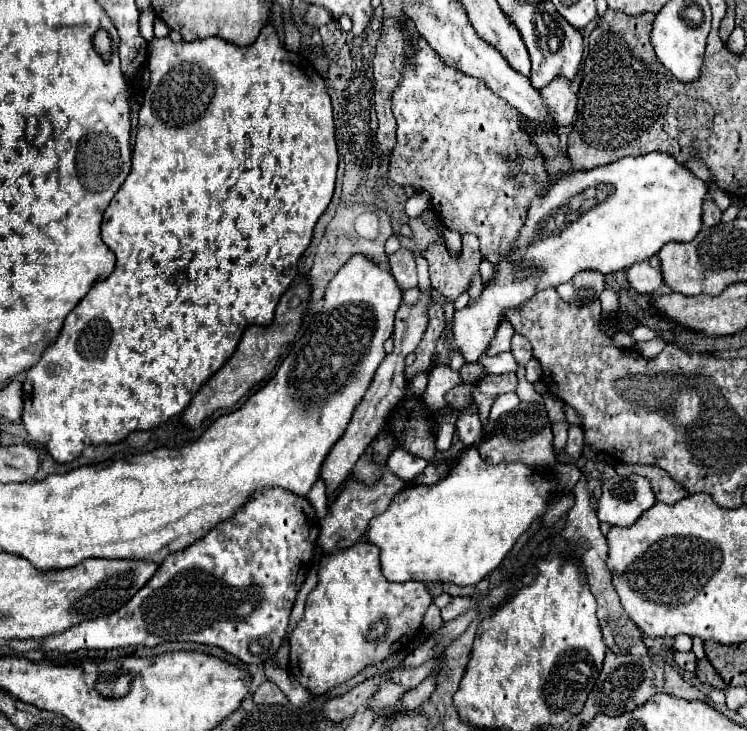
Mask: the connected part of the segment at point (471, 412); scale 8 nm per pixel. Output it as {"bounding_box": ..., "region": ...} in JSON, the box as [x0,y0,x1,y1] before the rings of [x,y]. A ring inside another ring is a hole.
{"bounding_box":[456,406,484,448],"region":[[[474,406],[460,412],[460,416],[456,420],[456,432],[458,432],[458,438],[464,442],[466,448],[482,442],[482,438],[484,438],[482,424],[478,420],[478,414],[476,414]]]}

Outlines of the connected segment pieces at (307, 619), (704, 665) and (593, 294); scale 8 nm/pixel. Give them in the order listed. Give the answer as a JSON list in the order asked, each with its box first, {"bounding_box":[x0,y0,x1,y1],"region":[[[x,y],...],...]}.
[{"bounding_box":[288,540,432,694],"region":[[[360,540],[358,544],[344,548],[342,552],[330,552],[318,562],[318,584],[308,594],[306,610],[294,634],[290,634],[290,666],[288,672],[310,692],[322,694],[332,690],[334,686],[354,678],[362,668],[378,664],[402,650],[420,630],[422,618],[432,604],[432,596],[428,594],[422,582],[404,582],[394,584],[388,582],[380,568],[380,548],[368,540]]]},{"bounding_box":[696,660,726,690],"region":[[[700,660],[700,662],[698,662],[696,676],[698,676],[698,678],[700,678],[700,682],[704,682],[704,684],[710,684],[710,686],[720,688],[720,690],[724,690],[724,688],[726,688],[726,684],[722,682],[722,678],[716,674],[716,670],[712,668],[712,664],[710,664],[708,660]]]},{"bounding_box":[556,270,604,306],"region":[[[584,270],[580,274],[576,274],[572,280],[560,284],[556,290],[560,294],[560,298],[572,306],[586,306],[590,302],[594,302],[602,290],[604,290],[604,276],[600,272],[590,272]]]}]

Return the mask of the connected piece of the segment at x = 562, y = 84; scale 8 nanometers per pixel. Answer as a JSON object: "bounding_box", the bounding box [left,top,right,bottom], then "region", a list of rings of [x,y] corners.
{"bounding_box":[540,78,576,126],"region":[[[556,78],[546,88],[540,90],[540,96],[556,126],[570,126],[574,122],[576,92],[574,92],[572,82],[564,80],[564,78]]]}

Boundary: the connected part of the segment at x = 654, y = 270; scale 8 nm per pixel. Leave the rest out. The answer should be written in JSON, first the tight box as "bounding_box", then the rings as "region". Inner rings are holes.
{"bounding_box":[628,256,662,294],"region":[[[652,256],[650,260],[642,260],[638,264],[632,264],[628,270],[628,282],[632,288],[640,294],[654,294],[662,288],[662,274],[660,274],[660,260],[658,256]]]}

